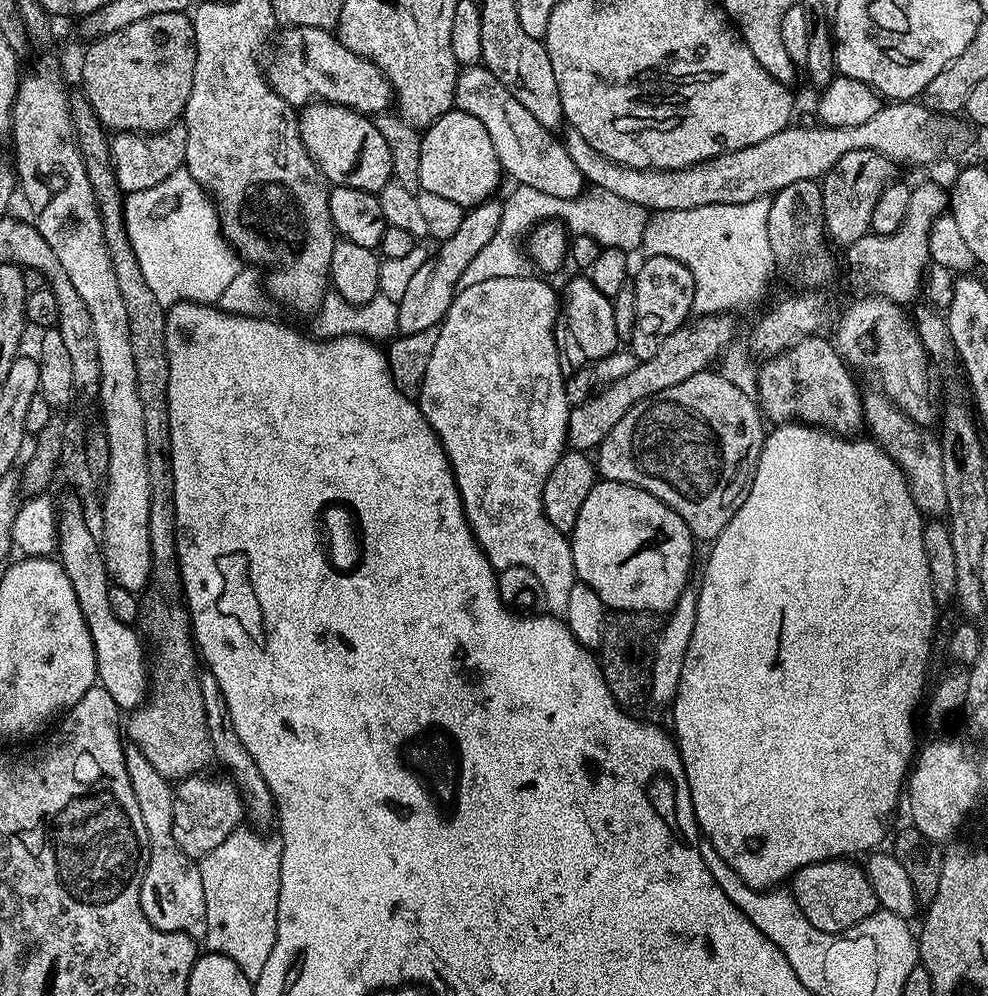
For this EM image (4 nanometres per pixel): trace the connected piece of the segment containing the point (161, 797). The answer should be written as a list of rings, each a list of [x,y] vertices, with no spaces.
[[[137,791],[138,810],[142,813],[142,826],[146,826],[146,863],[144,877],[140,887],[140,901],[146,918],[155,928],[167,932],[181,932],[191,936],[193,940],[203,941],[206,934],[206,894],[202,894],[202,874],[199,863],[193,857],[186,855],[174,842],[174,806],[172,805],[172,792],[143,792]]]

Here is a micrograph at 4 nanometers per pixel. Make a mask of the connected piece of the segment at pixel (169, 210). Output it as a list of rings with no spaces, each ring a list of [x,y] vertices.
[[[181,166],[177,172],[170,174],[170,178],[158,182],[158,186],[150,186],[150,190],[138,190],[137,192],[127,193],[127,195],[123,197],[123,210],[125,230],[126,234],[129,236],[130,246],[133,247],[134,254],[137,255],[138,264],[142,268],[142,277],[145,278],[146,285],[150,286],[151,290],[154,290],[154,295],[158,298],[158,302],[165,306],[171,306],[181,302],[193,302],[209,306],[215,305],[219,295],[222,294],[222,290],[237,277],[242,267],[242,256],[230,243],[228,237],[221,231],[220,213],[210,193],[188,173],[188,169]]]

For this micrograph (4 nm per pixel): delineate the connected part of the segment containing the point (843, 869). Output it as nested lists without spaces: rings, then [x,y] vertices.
[[[848,858],[823,860],[817,864],[802,866],[790,878],[790,895],[796,899],[798,910],[814,926],[823,932],[845,932],[878,910],[872,881],[859,863]]]

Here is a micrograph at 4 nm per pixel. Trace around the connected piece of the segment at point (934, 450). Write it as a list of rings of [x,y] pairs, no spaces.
[[[903,410],[892,412],[865,411],[864,421],[876,443],[890,454],[894,462],[907,474],[908,485],[915,504],[923,515],[938,518],[947,513],[946,476],[948,470],[942,463],[942,450],[939,437],[929,427],[914,422]]]

